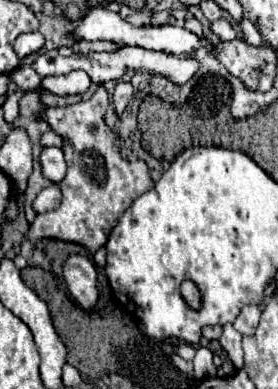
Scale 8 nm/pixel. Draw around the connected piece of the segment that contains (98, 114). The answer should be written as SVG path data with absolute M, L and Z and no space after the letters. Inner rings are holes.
M100 86L90 100L64 108L48 108L44 112L42 118L52 126L54 132L62 134L62 138L68 142L70 152L64 152L68 172L58 184L62 190L60 206L50 212L36 214L34 222L26 232L26 240L54 238L64 242L76 242L86 246L90 252L96 252L108 242L108 236L122 212L138 196L154 188L146 162L132 164L120 156L118 134L104 122L106 108L108 92L104 86Z

